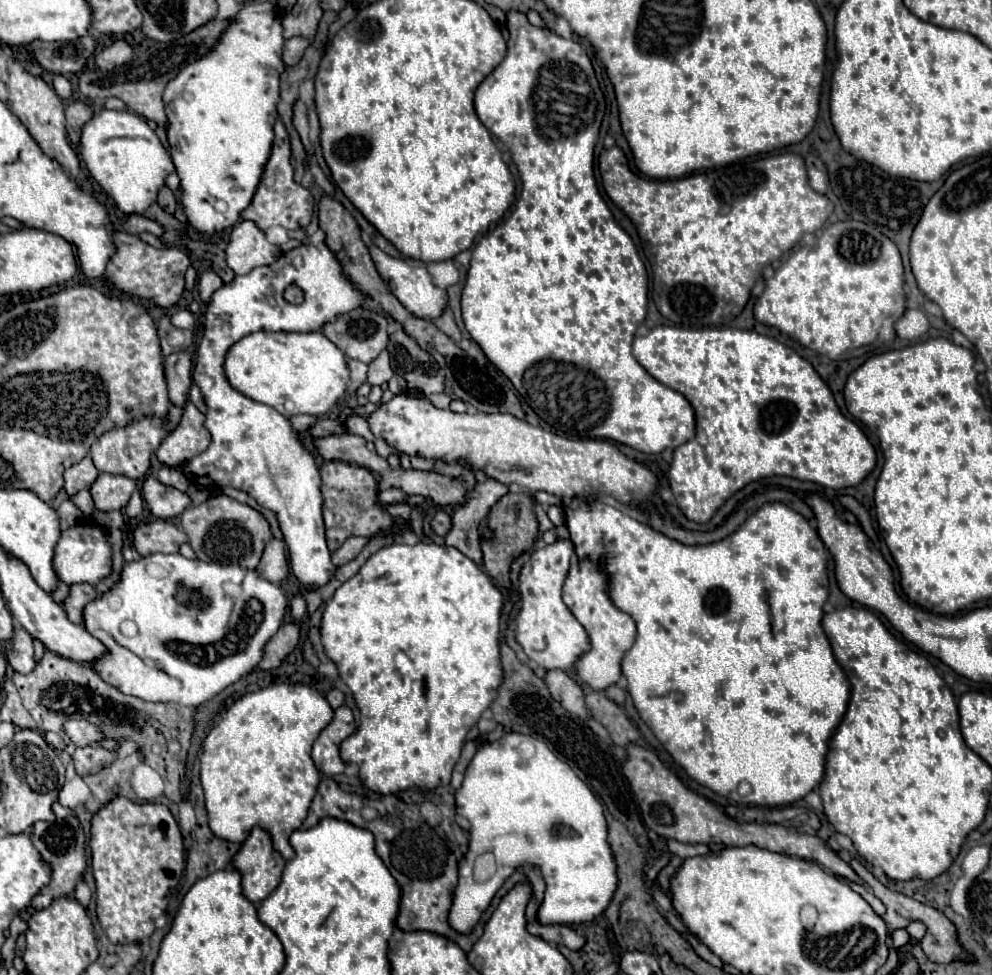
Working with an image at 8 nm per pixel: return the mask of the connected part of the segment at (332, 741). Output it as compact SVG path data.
M341 705L335 709L335 717L323 733L315 739L315 745L311 749L311 759L315 761L315 767L325 775L337 775L343 773L345 763L339 759L339 745L345 737L349 737L355 731L355 717L349 707Z

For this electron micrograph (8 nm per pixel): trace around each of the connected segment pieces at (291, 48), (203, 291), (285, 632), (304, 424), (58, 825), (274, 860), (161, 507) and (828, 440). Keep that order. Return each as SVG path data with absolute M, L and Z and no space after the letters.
M291 37L291 39L287 39L285 47L283 47L283 61L285 61L285 65L289 65L289 67L297 65L301 61L307 45L309 45L309 41L303 39L303 37Z
M207 271L201 275L201 281L199 281L199 295L201 299L207 303L209 297L213 295L215 289L219 289L223 285L223 281L213 273L213 271Z
M295 621L283 623L279 627L279 633L275 633L275 637L271 637L271 641L267 641L267 645L263 647L263 659L257 665L259 671L271 671L277 669L281 665L281 661L297 647L301 637L301 627Z
M295 415L295 417L289 417L289 421L291 421L291 427L293 427L295 431L305 433L305 431L313 425L315 417L313 417L313 415Z
M53 803L53 813L55 813L55 821L37 821L33 825L33 833L31 833L31 841L35 845L35 849L39 851L41 859L51 867L51 881L47 887L41 889L41 893L37 893L31 901L31 905L35 909L45 909L47 905L51 905L51 901L55 897L69 897L77 883L83 879L85 873L85 855L83 855L83 847L85 847L85 833L83 827L77 819L77 815L67 809L61 807L59 803Z
M255 827L235 853L233 867L241 873L243 897L257 905L279 885L285 861L273 849L271 837Z
M153 475L145 477L141 491L143 491L143 499L145 499L149 511L159 519L177 517L183 513L185 507L191 505L191 499L185 493L181 493L175 487L163 485Z
M641 324L638 327L637 333L633 339L633 357L645 367L645 371L649 375L653 375L659 383L667 385L669 389L673 391L679 391L693 407L695 411L695 423L697 423L697 433L695 433L695 439L679 445L675 451L673 451L673 463L669 467L669 473L667 473L667 479L669 479L669 487L675 495L675 503L679 505L679 509L683 511L683 515L695 523L707 523L715 513L717 509L731 497L735 495L739 489L743 489L747 483L751 481L757 481L757 479L765 479L765 477L773 477L773 475L787 475L787 477L795 477L795 479L801 479L801 481L813 481L813 483L819 483L823 487L829 487L829 489L843 489L843 487L851 487L851 485L857 485L861 483L867 473L875 467L875 449L873 445L869 443L869 439L865 437L865 433L853 423L849 421L847 417L841 415L829 387L823 383L823 379L817 375L817 371L813 369L811 363L807 363L803 357L799 357L793 349L785 347L783 343L771 339L771 337L765 337L765 335L759 335L755 331L741 331L738 328L715 326L707 327L707 329L689 329L689 327L679 327L660 325L652 329L644 327Z

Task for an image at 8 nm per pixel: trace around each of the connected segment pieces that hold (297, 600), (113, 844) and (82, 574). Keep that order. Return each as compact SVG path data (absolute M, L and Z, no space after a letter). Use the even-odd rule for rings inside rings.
M297 595L297 597L291 599L289 611L291 611L291 615L293 615L295 621L301 621L303 619L303 615L305 615L305 601L303 601L301 595Z
M115 797L91 819L91 857L97 885L97 919L113 943L151 937L155 919L167 909L167 895L185 869L185 847L177 821L163 803Z
M81 523L63 531L55 547L53 567L57 577L67 585L73 585L73 583L97 585L111 571L111 547L107 543L105 531L95 523Z

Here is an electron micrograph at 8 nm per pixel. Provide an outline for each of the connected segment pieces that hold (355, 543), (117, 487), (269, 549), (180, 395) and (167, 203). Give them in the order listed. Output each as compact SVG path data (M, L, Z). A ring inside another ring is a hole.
M349 537L335 553L333 553L333 563L335 565L345 565L345 563L349 563L351 559L355 559L359 553L361 553L361 549L367 545L367 537Z
M99 473L97 481L91 485L89 491L93 497L95 509L101 513L109 513L113 509L121 509L123 505L127 505L135 487L137 487L137 483L127 477Z
M271 539L265 545L263 557L255 569L259 577L271 581L271 583L281 583L289 575L289 563L287 563L287 553L285 553L285 543L279 539Z
M187 351L171 353L169 357L165 357L163 367L165 367L169 403L183 407L185 395L191 385L191 355Z
M163 187L161 191L159 191L159 197L157 197L157 203L169 213L169 215L173 215L175 213L175 207L177 207L177 201L175 201L175 195L171 193L171 189L167 189L167 187Z

